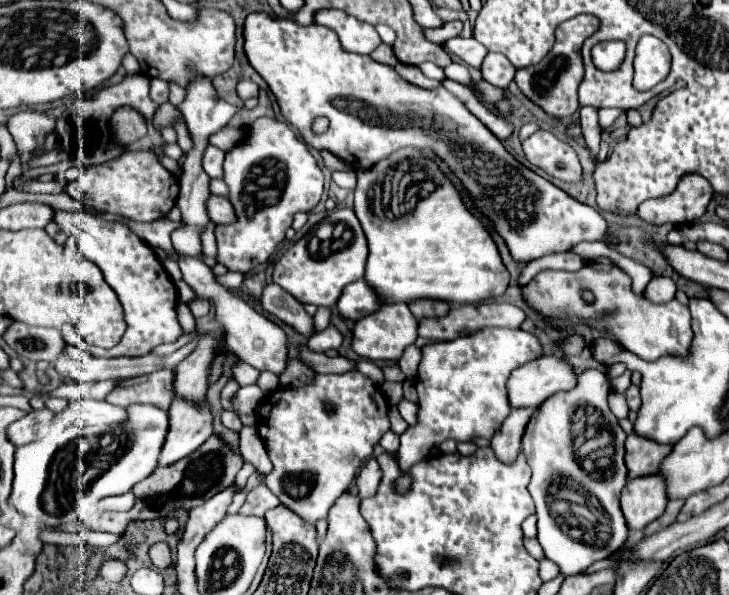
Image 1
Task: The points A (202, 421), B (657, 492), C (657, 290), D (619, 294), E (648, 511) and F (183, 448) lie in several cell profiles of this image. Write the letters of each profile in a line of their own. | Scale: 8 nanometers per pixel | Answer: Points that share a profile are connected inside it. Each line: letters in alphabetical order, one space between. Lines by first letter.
A F
B E
C
D

